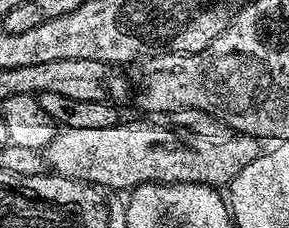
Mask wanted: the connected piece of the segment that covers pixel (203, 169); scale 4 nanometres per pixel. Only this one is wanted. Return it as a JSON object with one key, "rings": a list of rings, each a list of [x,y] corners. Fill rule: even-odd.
{"rings":[[[123,120],[112,127],[59,128],[44,150],[45,168],[51,174],[85,181],[103,190],[132,191],[150,181],[157,185],[200,183],[229,187],[236,175],[264,152],[263,142],[256,137],[231,135],[228,139],[208,139],[191,136],[187,139],[165,124],[153,125],[150,122],[153,120],[142,120],[146,121]]]}

